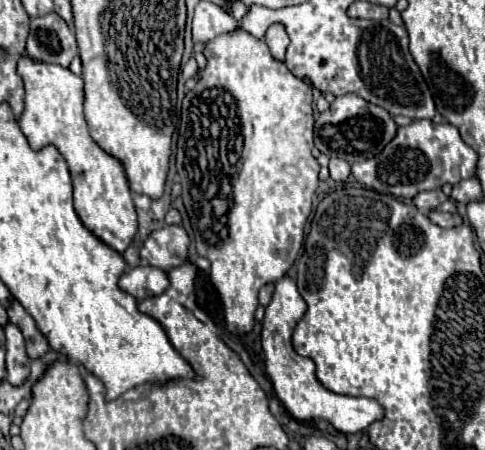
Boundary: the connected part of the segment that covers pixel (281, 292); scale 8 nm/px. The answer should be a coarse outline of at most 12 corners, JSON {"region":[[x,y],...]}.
{"region":[[291,276],[275,282],[261,344],[265,372],[299,422],[343,434],[383,418],[373,398],[335,394],[291,346],[307,304]]}

